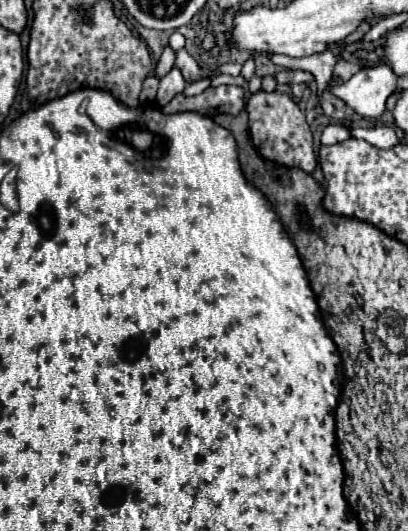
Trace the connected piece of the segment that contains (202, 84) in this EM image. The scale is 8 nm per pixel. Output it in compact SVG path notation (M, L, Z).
M207 78L195 83L187 84L183 91L183 94L189 97L189 96L195 96L202 93L206 88L210 86L210 81L212 79L213 78Z

